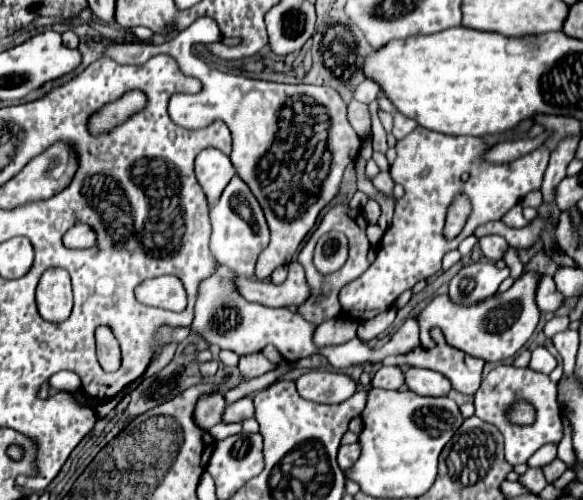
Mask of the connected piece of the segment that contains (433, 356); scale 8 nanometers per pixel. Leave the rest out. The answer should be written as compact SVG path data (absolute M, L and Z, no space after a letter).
M433 328L431 336L436 342L435 348L413 348L407 354L399 356L387 356L383 364L393 364L393 366L415 366L415 368L429 368L439 374L443 374L455 390L461 394L475 394L479 384L481 384L481 370L483 370L483 360L471 358L451 346L447 346L442 331Z

